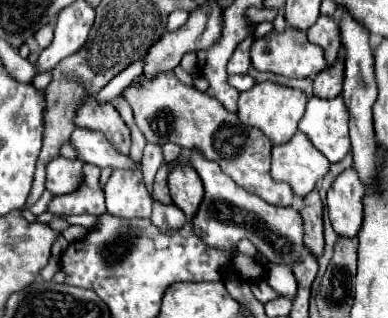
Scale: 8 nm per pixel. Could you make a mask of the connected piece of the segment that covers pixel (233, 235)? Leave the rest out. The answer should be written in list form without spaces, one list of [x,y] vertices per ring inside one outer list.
[[[191,152],[191,166],[197,170],[205,186],[205,198],[195,214],[193,228],[201,240],[213,248],[233,250],[241,238],[249,238],[257,250],[275,264],[293,264],[303,252],[303,224],[295,208],[283,208],[261,200],[259,196],[237,186],[225,176],[219,164],[205,160],[199,152]]]

